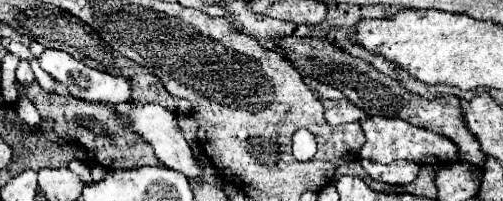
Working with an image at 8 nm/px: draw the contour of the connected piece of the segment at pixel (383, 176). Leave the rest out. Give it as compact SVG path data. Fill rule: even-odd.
M360 160L362 168L372 180L386 184L410 184L418 174L418 164L414 162L392 162L392 164L376 164L370 160Z

